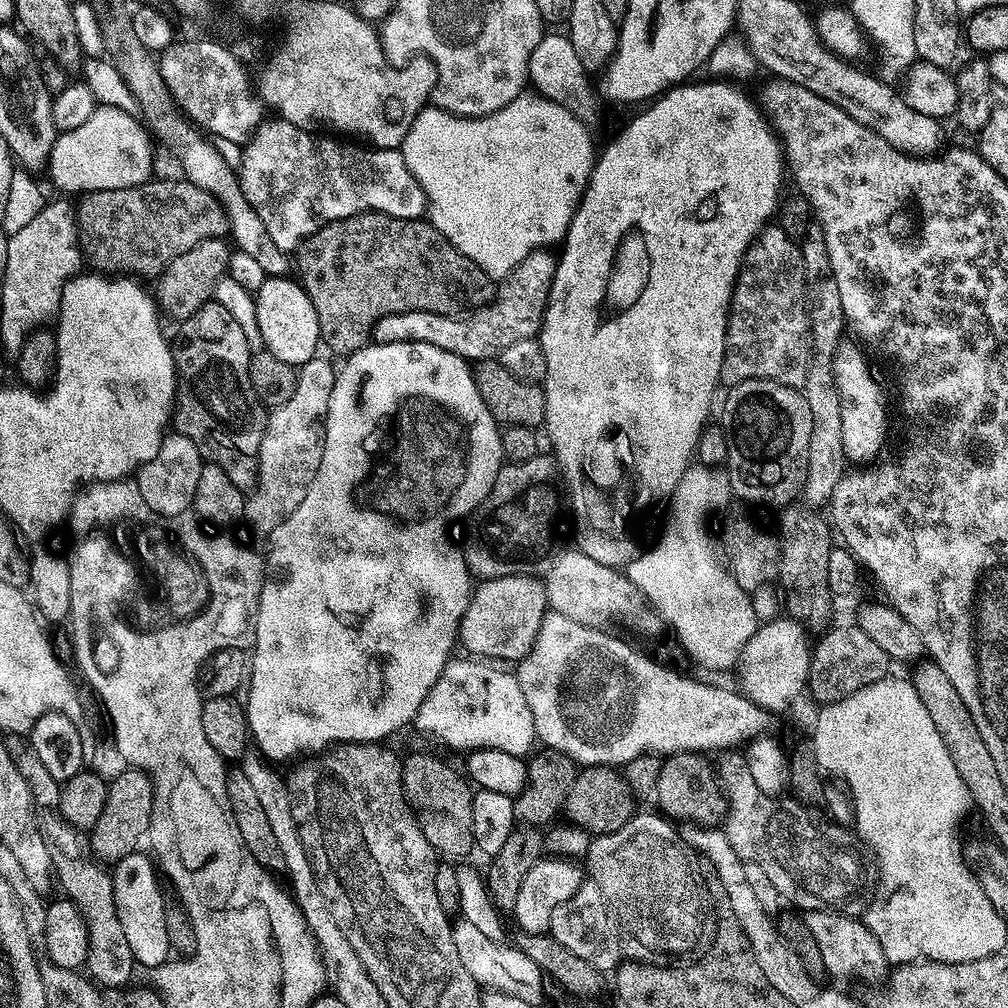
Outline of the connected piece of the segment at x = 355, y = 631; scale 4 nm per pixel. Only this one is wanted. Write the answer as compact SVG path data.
M413 340L389 344L369 342L341 364L344 365L339 365L334 390L330 394L328 416L324 419L322 462L306 490L306 498L298 502L290 518L270 533L272 545L266 555L264 581L254 617L246 711L251 743L260 747L259 755L268 762L292 760L295 756L308 758L311 752L320 754L333 746L384 742L387 736L415 721L418 706L422 706L426 694L430 694L430 686L438 682L442 670L453 659L452 647L457 647L460 623L474 589L474 577L468 571L464 552L461 545L459 548L452 541L448 527L463 516L464 519L471 517L490 494L498 470L506 463L500 441L501 425L490 414L486 402L482 402L482 394L478 394L473 365L458 354Z

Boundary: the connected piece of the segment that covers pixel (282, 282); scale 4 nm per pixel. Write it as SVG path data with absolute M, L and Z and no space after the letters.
M268 276L254 295L258 330L262 330L262 342L267 352L293 366L305 364L317 355L322 344L318 314L314 314L314 302L310 302L303 284L288 276Z

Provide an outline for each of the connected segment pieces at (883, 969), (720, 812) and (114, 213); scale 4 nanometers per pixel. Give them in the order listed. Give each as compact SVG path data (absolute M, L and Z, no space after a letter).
M810 912L804 916L804 920L818 942L819 953L822 954L829 977L833 976L836 980L861 980L864 984L880 984L884 979L884 983L889 979L888 959L882 954L878 940L863 919L838 916L833 912Z
M674 752L661 763L654 800L669 817L678 816L681 821L693 825L720 826L728 814L728 798L718 768L711 764L703 752Z
M177 178L151 179L136 187L122 190L87 193L77 205L78 238L85 261L98 272L125 272L142 278L157 277L174 258L193 249L198 242L208 239L223 239L231 233L229 218L223 205L206 190L194 186L190 181Z

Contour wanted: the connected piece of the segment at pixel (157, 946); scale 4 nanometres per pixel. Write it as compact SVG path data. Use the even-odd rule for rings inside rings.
M144 850L131 852L126 854L126 858L115 861L111 873L118 918L121 919L130 954L134 954L141 969L151 970L160 964L167 964L173 951L170 934L166 934L168 908L164 904L164 892L160 889L161 877L153 857Z

